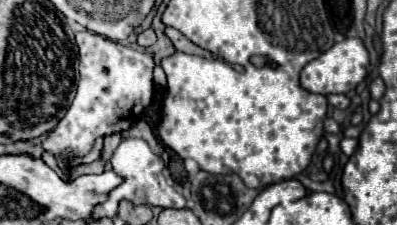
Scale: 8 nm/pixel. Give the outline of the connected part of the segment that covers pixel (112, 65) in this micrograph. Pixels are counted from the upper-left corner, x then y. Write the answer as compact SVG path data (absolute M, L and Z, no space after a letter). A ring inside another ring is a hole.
M81 31L75 35L79 55L79 85L77 95L67 111L67 115L57 123L55 131L43 141L43 147L51 151L69 173L69 161L61 159L61 153L75 151L85 155L91 147L95 137L103 137L109 133L121 133L129 129L137 119L137 103L145 109L153 99L153 57L149 53L141 53L119 45L107 37L101 37L91 31Z

